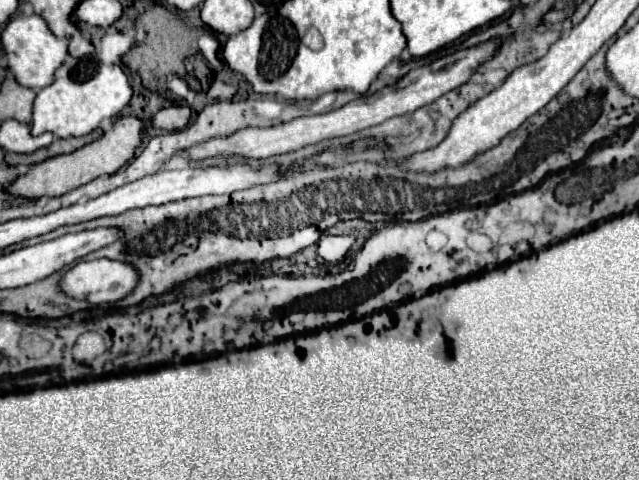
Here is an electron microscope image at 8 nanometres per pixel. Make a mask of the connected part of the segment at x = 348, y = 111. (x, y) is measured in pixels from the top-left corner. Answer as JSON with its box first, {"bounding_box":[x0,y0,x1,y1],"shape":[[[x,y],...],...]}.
{"bounding_box":[178,38,502,160],"shape":[[[492,38],[488,42],[482,42],[478,46],[466,48],[466,50],[458,50],[454,54],[442,56],[432,60],[430,64],[424,64],[420,68],[410,70],[404,78],[400,78],[396,84],[392,86],[384,86],[382,90],[374,92],[372,96],[362,96],[354,102],[348,102],[346,106],[326,112],[326,114],[318,114],[318,116],[304,116],[304,118],[296,118],[292,122],[286,124],[278,124],[278,126],[270,126],[270,128],[246,128],[240,130],[228,138],[212,138],[200,146],[194,146],[190,150],[182,150],[178,152],[180,158],[186,160],[200,160],[206,156],[230,156],[230,154],[242,154],[244,158],[270,158],[276,154],[284,154],[290,150],[298,150],[306,144],[316,144],[320,140],[326,138],[336,138],[336,136],[348,136],[354,134],[358,130],[382,124],[384,120],[392,118],[392,116],[402,116],[408,112],[418,110],[420,106],[426,106],[430,102],[434,102],[436,98],[440,98],[442,94],[462,86],[464,82],[468,82],[476,70],[492,60],[496,56],[496,50],[500,50],[502,46],[502,38]]]}

